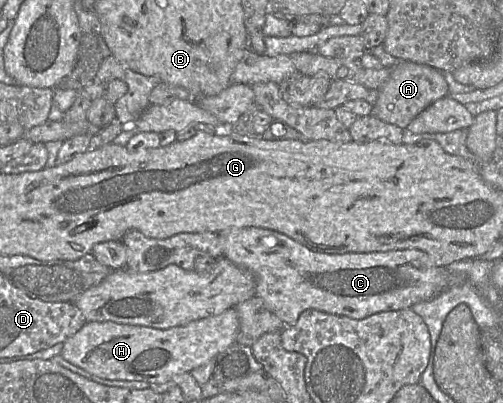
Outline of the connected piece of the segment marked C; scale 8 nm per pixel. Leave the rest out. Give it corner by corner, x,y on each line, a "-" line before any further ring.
247,227
247,228
232,228
224,232
219,233
221,239
221,245
223,248
223,257
235,265
250,272
256,281
256,293
255,296
262,299
265,306
274,313
286,326
296,324
299,315
308,309
316,309
329,314
347,316
353,319
363,319
372,314
384,311
400,310
405,308
411,308
416,303
427,301
444,291
445,289
452,287
456,284
456,277
453,276
445,267
436,266
430,257
422,250
418,249
400,249
391,250
385,252
369,252
369,253
344,253
344,254
330,254
318,251
313,251
308,247
300,244
287,235
259,227

